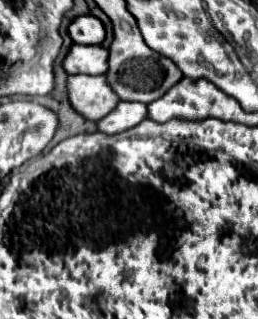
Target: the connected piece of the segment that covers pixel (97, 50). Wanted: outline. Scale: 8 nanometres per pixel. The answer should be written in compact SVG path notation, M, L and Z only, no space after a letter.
M74 45L64 59L64 69L72 75L90 73L100 75L106 71L80 71L80 69L106 69L108 65L108 49L102 45Z

